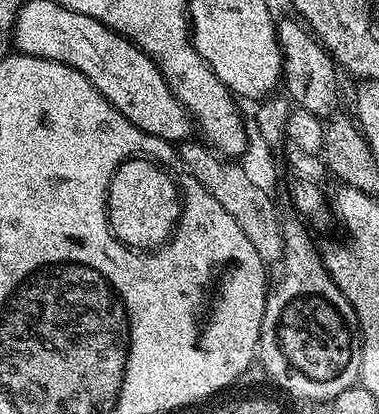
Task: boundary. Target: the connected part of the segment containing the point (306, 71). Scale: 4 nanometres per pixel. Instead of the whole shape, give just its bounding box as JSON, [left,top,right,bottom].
[277,17,338,119]

